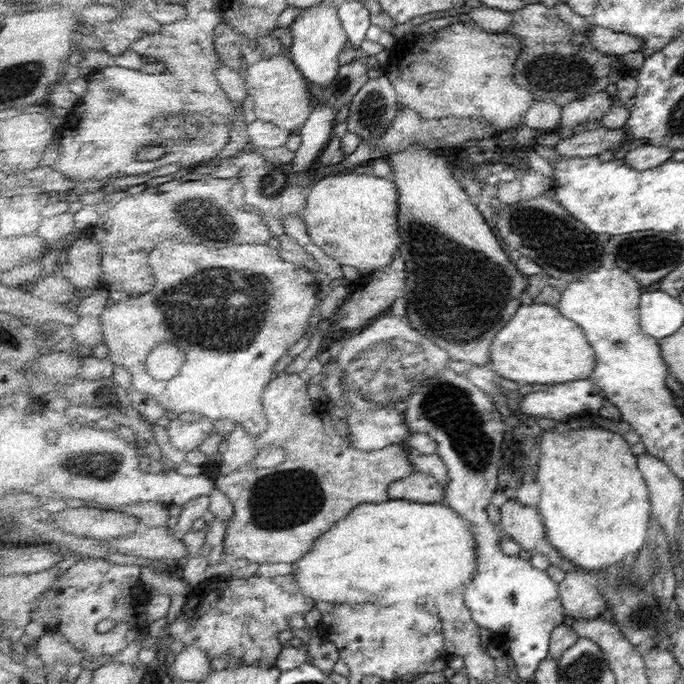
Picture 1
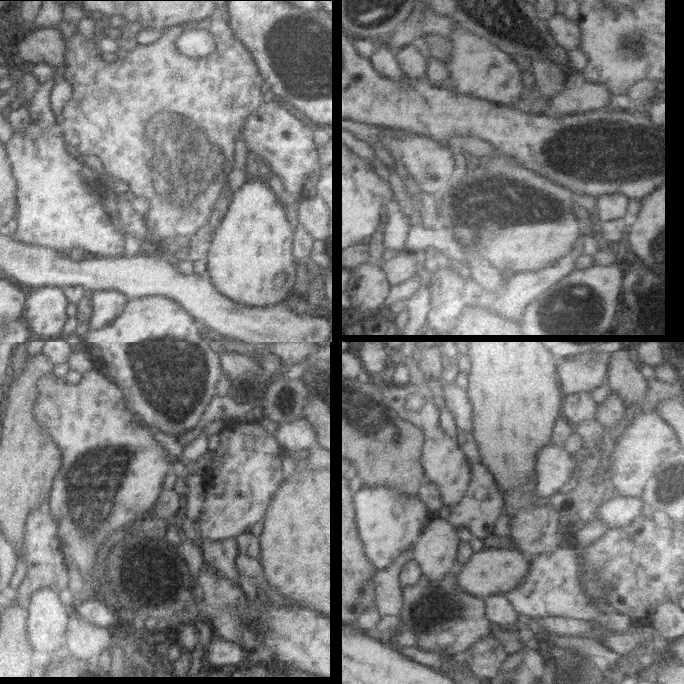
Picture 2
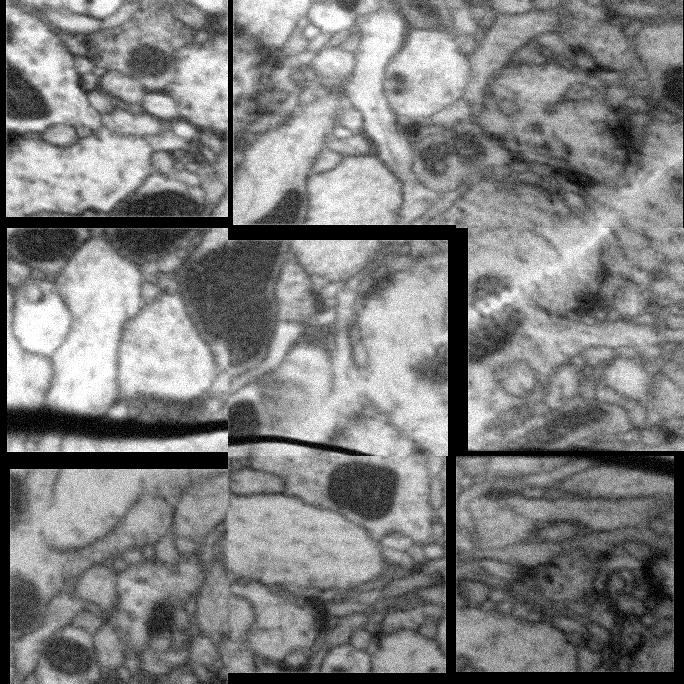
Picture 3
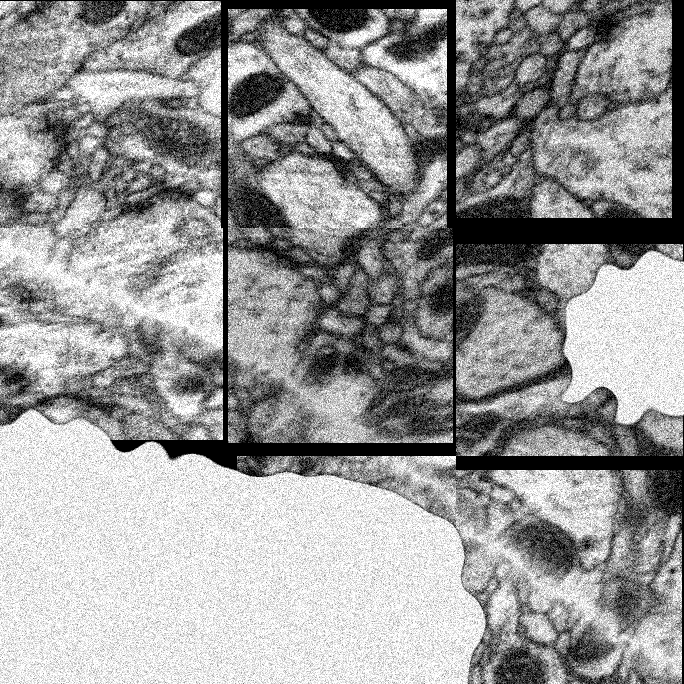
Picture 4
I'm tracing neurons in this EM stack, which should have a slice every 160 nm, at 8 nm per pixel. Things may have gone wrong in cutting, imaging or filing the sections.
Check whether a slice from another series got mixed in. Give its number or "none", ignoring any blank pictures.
2

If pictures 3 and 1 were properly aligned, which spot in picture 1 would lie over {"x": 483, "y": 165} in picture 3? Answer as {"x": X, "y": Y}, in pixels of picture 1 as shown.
{"x": 215, "y": 173}

